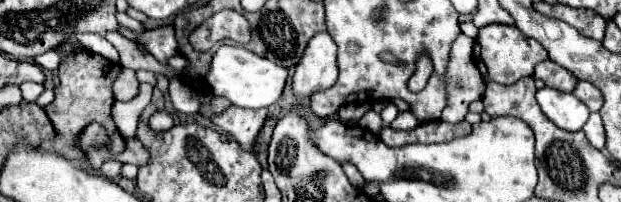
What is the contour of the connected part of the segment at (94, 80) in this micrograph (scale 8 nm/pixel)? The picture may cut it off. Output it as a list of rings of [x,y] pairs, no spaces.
[[[79,52],[75,56],[63,58],[61,66],[59,66],[59,80],[61,84],[55,88],[55,100],[45,106],[47,116],[51,118],[55,130],[57,130],[57,140],[43,144],[41,150],[45,152],[57,152],[61,156],[65,156],[67,160],[77,160],[77,158],[85,158],[85,154],[75,148],[73,140],[77,138],[77,134],[91,122],[99,122],[101,126],[105,126],[109,138],[111,138],[111,152],[119,154],[125,148],[125,142],[119,134],[119,130],[115,128],[113,120],[111,120],[111,104],[113,104],[113,92],[111,92],[111,84],[113,78],[117,76],[117,70],[121,70],[119,64],[107,62],[105,58],[91,54],[91,52]]]

